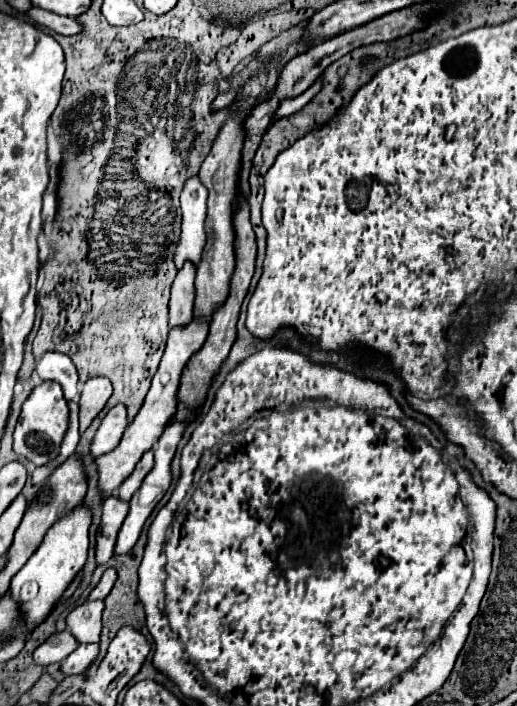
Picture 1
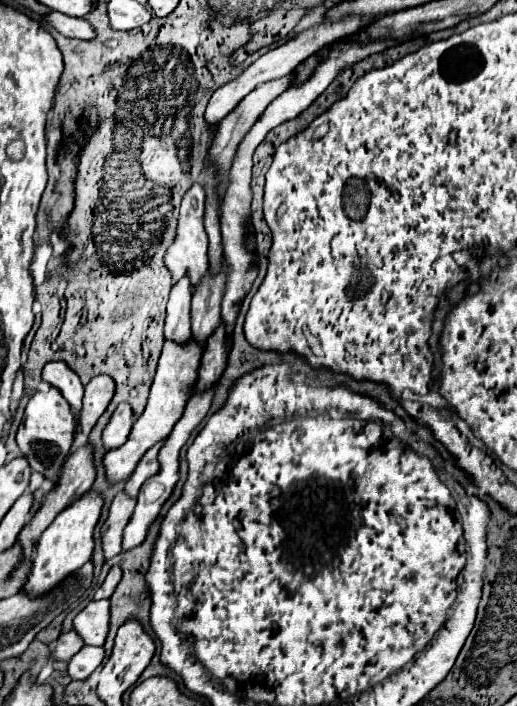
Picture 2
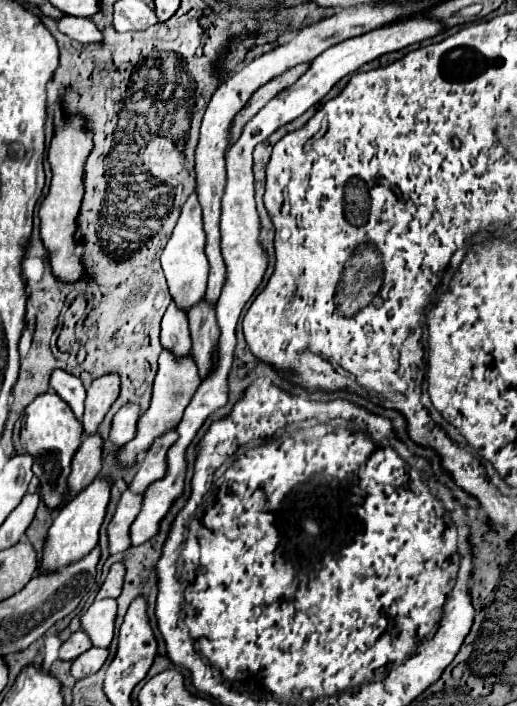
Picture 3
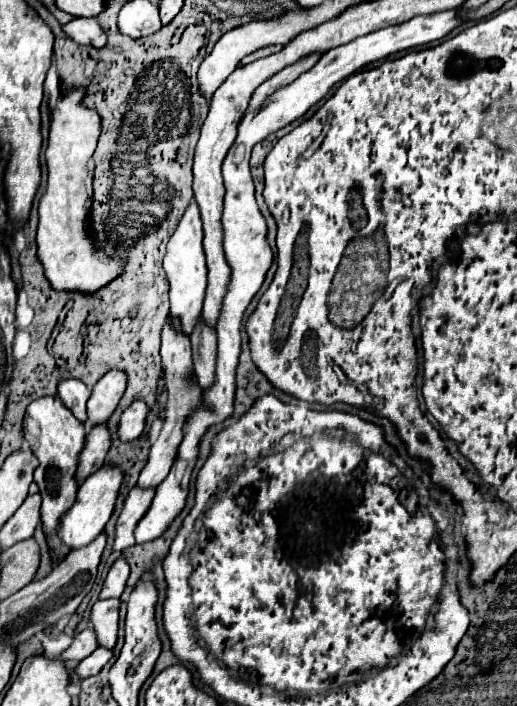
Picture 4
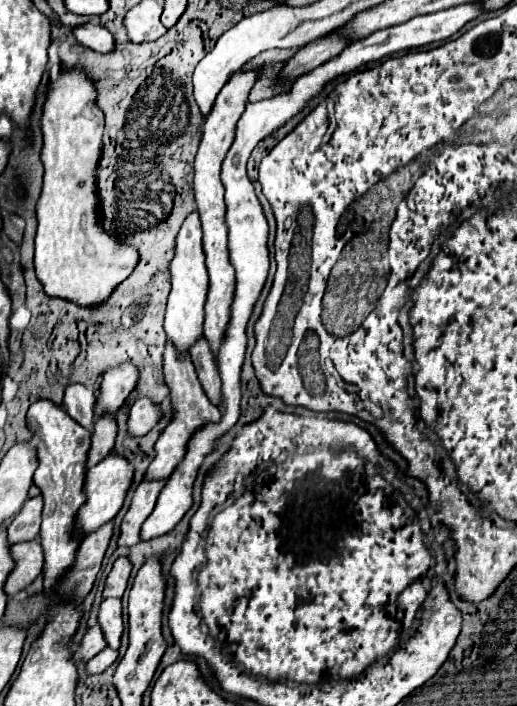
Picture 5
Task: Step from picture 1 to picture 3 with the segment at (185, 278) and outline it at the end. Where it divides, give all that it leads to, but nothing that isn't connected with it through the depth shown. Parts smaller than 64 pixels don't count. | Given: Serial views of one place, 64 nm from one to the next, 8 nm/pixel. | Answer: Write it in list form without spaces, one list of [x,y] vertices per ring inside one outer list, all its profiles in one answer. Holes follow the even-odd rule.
[[[172,300],[162,318],[162,346],[172,350],[176,356],[186,356],[190,352],[190,330],[188,314]]]

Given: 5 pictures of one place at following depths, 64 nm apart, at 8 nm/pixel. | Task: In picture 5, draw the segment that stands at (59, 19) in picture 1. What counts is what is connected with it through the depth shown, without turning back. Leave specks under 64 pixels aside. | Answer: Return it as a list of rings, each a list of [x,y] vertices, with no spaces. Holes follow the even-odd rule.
[[[90,20],[88,24],[80,24],[80,28],[72,28],[76,40],[86,46],[86,48],[92,48],[96,52],[110,52],[114,48],[114,38],[112,34],[100,26],[96,20]]]

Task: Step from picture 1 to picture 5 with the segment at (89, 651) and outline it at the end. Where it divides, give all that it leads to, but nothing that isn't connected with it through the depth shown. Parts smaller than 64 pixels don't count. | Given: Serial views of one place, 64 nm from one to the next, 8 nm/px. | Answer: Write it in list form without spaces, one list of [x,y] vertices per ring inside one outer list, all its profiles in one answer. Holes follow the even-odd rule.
[[[104,648],[92,660],[86,662],[86,674],[100,674],[100,672],[104,672],[116,658],[118,658],[118,652],[116,650]]]

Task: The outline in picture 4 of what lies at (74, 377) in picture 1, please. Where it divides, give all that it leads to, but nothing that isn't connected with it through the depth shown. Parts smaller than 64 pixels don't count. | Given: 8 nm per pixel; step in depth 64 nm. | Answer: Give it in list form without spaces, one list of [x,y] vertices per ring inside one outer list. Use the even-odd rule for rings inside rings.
[[[60,380],[58,396],[80,422],[86,420],[86,400],[90,398],[90,390],[80,380]]]

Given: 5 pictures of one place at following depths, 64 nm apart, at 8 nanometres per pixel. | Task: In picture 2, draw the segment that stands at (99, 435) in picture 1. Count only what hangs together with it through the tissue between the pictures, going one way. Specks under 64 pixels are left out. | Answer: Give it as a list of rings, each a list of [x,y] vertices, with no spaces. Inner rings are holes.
[[[120,404],[102,432],[104,448],[112,450],[122,446],[130,434],[130,428],[132,428],[132,408],[130,404]]]

